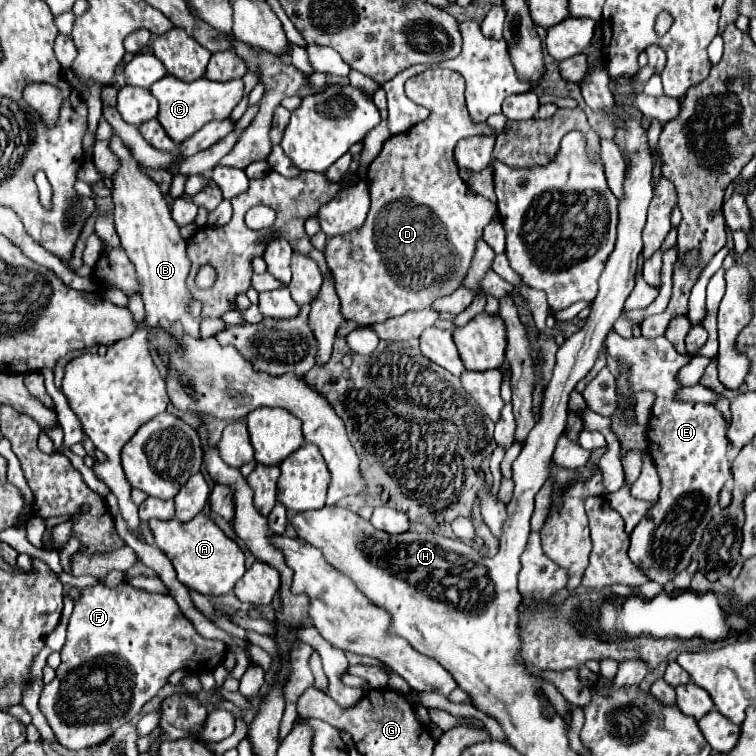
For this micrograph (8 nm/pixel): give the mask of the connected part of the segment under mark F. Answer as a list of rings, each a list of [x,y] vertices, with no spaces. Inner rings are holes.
[[[125,583],[117,587],[85,587],[81,589],[81,601],[75,605],[67,627],[67,641],[61,649],[57,677],[53,683],[43,687],[39,709],[63,747],[73,751],[87,749],[103,743],[119,725],[129,723],[135,715],[139,715],[145,701],[155,697],[173,671],[197,667],[213,669],[221,663],[225,649],[227,647],[223,641],[201,637],[193,623],[181,615],[171,595],[139,591]]]

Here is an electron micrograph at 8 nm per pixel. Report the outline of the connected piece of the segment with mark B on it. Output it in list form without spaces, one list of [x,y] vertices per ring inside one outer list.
[[[117,133],[111,135],[109,139],[109,149],[113,151],[113,155],[119,159],[119,169],[113,173],[113,189],[111,189],[111,197],[113,197],[113,219],[115,219],[115,229],[117,235],[121,239],[123,249],[127,251],[129,259],[133,261],[133,265],[137,267],[137,275],[139,281],[143,283],[141,287],[141,297],[145,303],[145,317],[147,317],[147,325],[149,327],[159,327],[159,321],[167,319],[167,321],[177,321],[183,325],[183,335],[199,339],[201,331],[199,331],[199,319],[191,315],[189,305],[193,301],[193,295],[189,293],[185,281],[191,269],[191,261],[187,259],[187,241],[181,237],[179,233],[179,225],[173,221],[171,217],[171,209],[159,189],[159,185],[143,171],[143,167],[139,163],[135,163],[137,159],[133,157],[131,149],[127,149],[127,145],[123,145],[123,141],[119,139]]]

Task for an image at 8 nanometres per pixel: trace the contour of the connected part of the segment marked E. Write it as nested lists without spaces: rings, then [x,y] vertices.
[[[611,329],[607,335],[607,351],[615,359],[623,359],[631,365],[633,393],[641,389],[651,389],[657,393],[647,429],[647,449],[661,475],[661,493],[659,503],[631,533],[629,559],[651,581],[667,585],[689,567],[703,529],[713,517],[719,491],[731,477],[727,459],[727,421],[715,405],[677,401],[677,391],[683,389],[677,373],[691,361],[691,355],[677,353],[665,337],[647,343],[647,339],[641,337],[623,339],[615,329]]]

